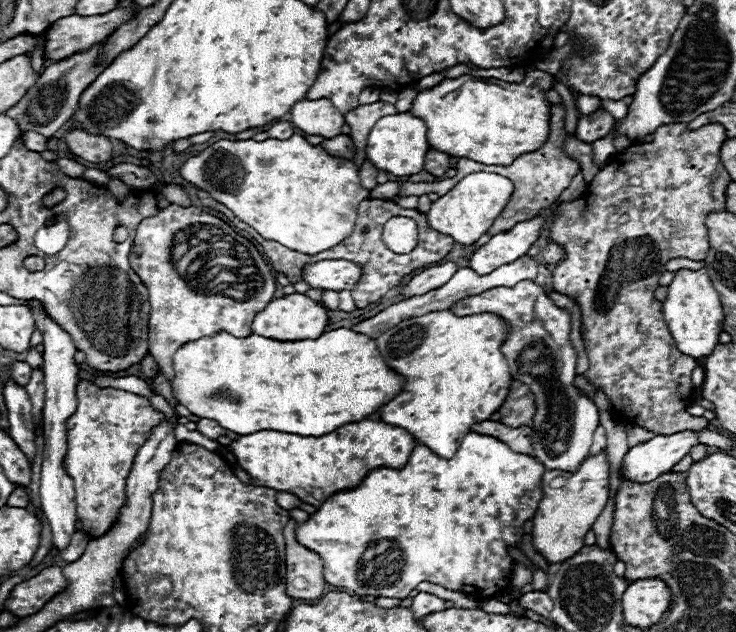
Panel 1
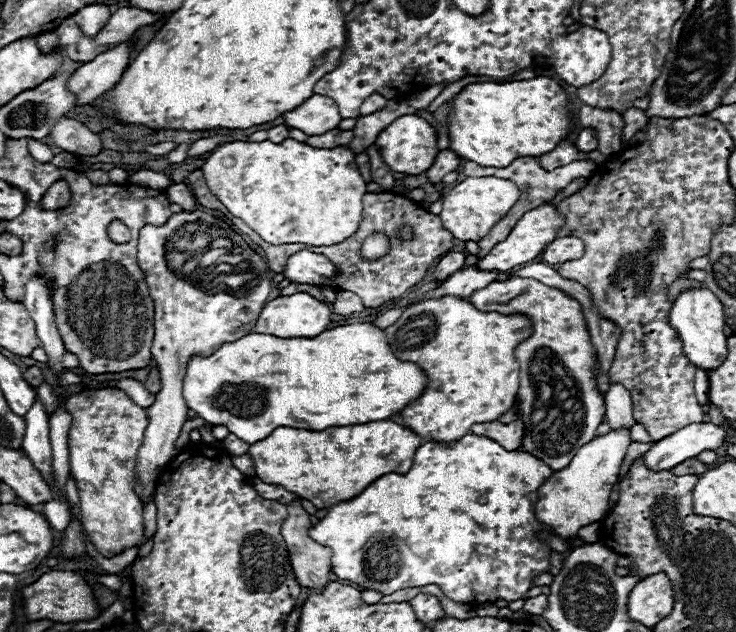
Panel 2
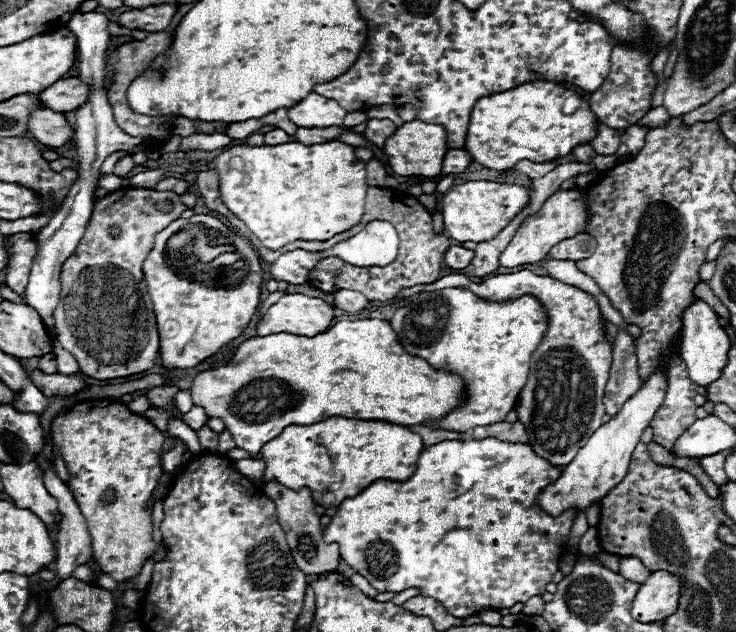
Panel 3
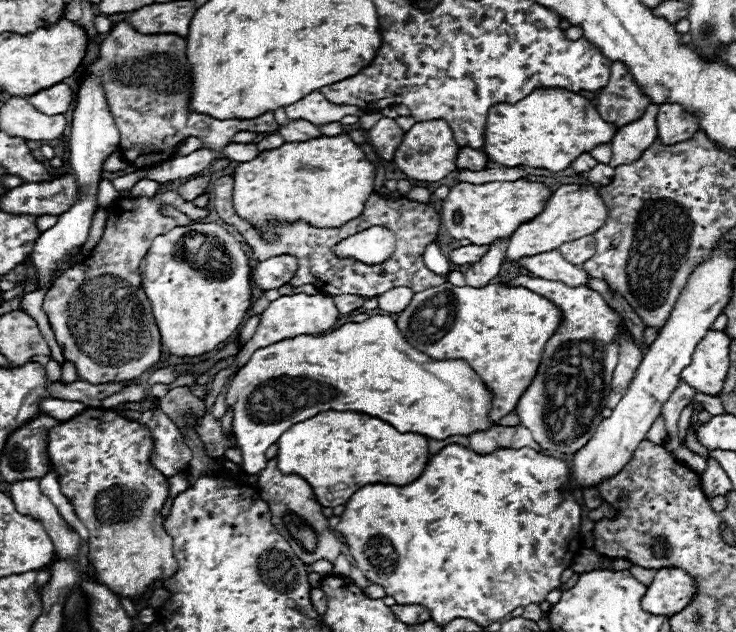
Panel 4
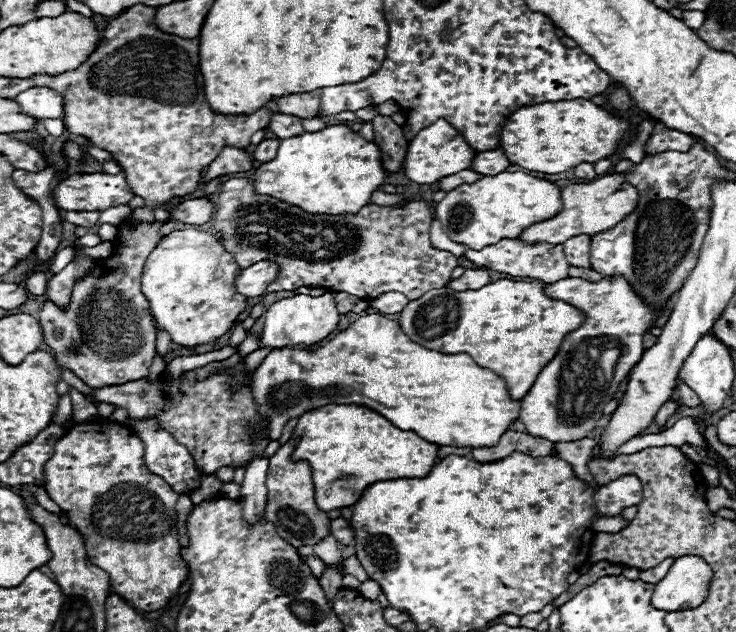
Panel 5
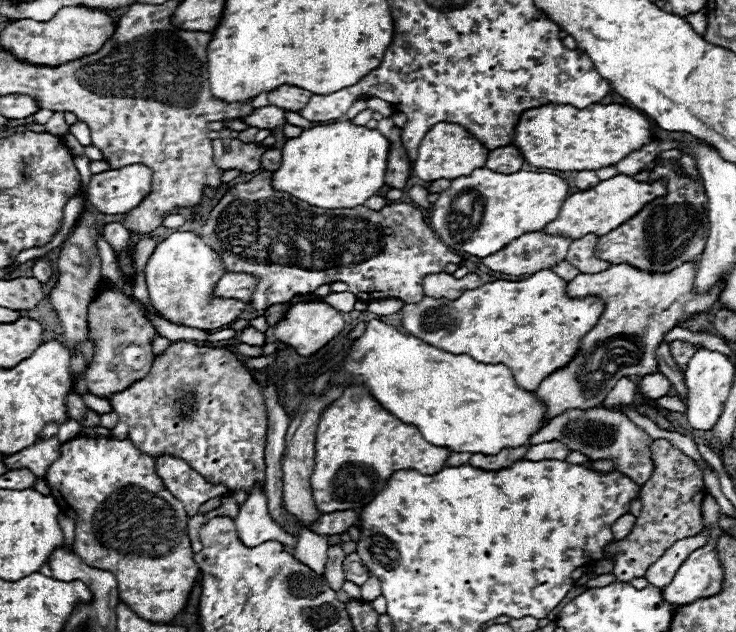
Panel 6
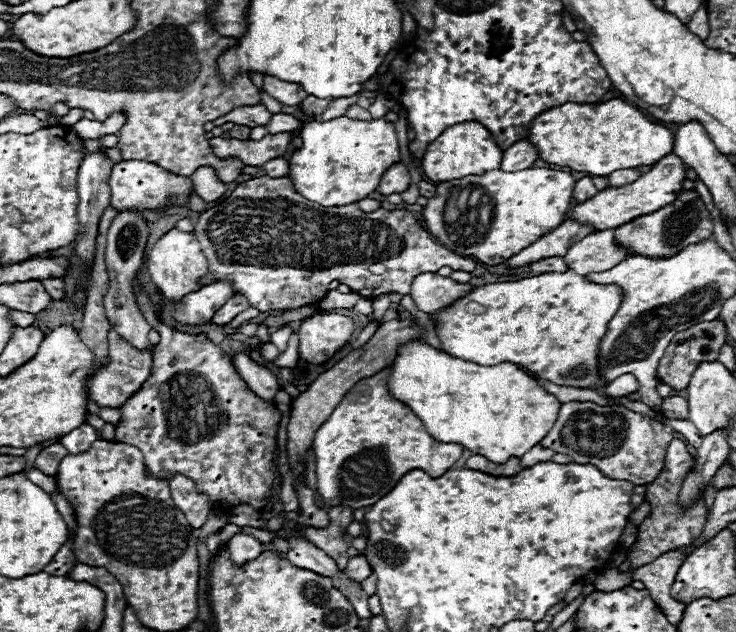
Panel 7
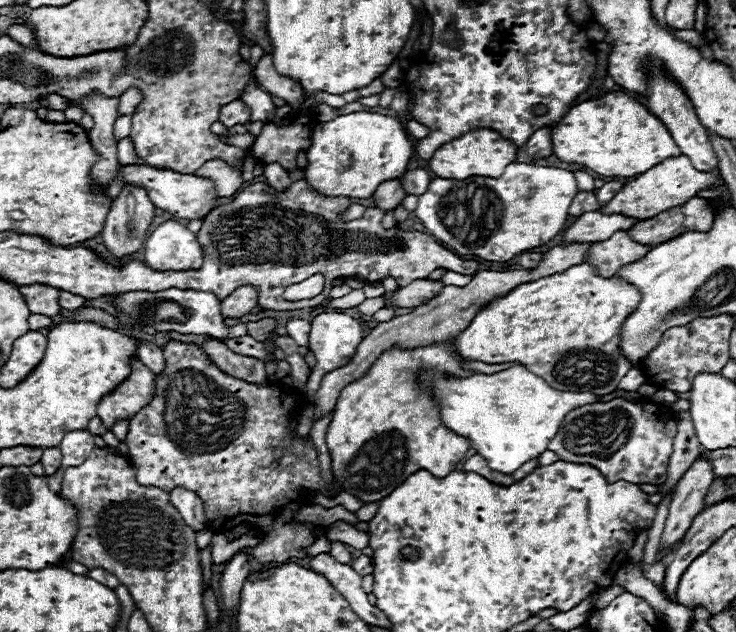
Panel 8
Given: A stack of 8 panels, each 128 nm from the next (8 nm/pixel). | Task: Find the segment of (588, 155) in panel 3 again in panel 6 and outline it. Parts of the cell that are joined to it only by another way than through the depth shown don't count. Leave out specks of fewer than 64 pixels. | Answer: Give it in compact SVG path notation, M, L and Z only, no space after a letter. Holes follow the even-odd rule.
M582 170L582 172L576 172L576 188L578 190L588 190L592 186L598 184L598 176L594 170Z

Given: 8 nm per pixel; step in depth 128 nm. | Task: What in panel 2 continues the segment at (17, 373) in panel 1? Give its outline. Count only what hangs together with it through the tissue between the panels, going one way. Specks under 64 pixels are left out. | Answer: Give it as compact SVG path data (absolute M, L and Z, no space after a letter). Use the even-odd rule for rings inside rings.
M30 366L30 368L26 368L22 376L24 376L24 380L26 380L30 386L34 386L34 388L38 388L40 382L44 380L44 374L42 374L42 370L40 370L38 366Z

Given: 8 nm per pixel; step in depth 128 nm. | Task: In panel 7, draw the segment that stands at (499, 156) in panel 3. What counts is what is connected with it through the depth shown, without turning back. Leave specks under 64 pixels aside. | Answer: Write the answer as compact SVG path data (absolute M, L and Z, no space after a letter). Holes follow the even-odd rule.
M622 98L600 104L562 104L534 118L528 142L536 148L538 158L548 164L566 166L592 176L608 176L620 168L648 166L672 152L672 132L650 122L638 108Z

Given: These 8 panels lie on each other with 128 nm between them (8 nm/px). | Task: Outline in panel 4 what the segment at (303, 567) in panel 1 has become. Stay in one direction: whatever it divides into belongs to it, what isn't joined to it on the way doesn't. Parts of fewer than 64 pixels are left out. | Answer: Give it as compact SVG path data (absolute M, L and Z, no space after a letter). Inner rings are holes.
M272 458L272 460L268 460L266 470L260 472L256 486L258 486L262 500L268 502L268 506L270 506L274 526L284 536L284 540L292 546L296 556L304 564L314 564L320 558L326 558L328 562L334 564L334 560L342 552L342 542L330 530L328 520L322 514L322 506L316 502L316 496L314 496L310 484L300 476L282 474L276 466L276 458Z

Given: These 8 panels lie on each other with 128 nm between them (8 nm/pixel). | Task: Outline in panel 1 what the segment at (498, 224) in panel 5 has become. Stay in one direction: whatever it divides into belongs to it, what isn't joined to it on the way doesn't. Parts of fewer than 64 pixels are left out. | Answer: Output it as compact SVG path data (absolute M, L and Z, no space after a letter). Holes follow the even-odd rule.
M492 172L468 174L448 194L444 194L432 202L430 210L426 212L428 226L440 234L454 238L454 242L458 242L458 244L470 246L482 234L488 232L488 228L494 224L494 220L504 210L512 192L514 192L514 184L506 176L492 174Z

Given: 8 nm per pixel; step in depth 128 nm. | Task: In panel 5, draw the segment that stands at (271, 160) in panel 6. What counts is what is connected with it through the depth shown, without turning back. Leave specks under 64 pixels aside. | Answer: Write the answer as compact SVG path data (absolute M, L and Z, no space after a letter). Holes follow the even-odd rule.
M268 138L268 140L262 140L258 146L256 146L256 152L254 152L254 158L258 162L268 162L276 156L276 150L280 146L280 140L278 138Z

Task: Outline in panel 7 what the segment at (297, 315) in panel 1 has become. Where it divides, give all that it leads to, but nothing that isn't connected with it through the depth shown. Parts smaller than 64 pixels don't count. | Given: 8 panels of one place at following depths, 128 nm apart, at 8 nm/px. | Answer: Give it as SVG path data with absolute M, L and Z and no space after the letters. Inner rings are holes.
M316 312L302 320L298 328L298 354L310 364L322 364L344 346L354 332L354 322L342 314Z

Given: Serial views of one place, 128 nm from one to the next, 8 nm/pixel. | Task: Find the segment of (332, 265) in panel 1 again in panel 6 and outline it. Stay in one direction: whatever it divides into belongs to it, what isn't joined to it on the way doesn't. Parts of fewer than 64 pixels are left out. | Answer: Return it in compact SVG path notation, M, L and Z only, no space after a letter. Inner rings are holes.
M228 272L220 278L216 286L216 296L224 298L250 298L254 292L254 286L258 286L258 278L246 272Z

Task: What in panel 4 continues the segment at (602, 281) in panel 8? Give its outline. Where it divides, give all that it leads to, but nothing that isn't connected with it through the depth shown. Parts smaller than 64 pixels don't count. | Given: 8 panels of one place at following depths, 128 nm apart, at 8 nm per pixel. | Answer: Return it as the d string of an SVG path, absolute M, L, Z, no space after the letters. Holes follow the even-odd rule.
M450 282L414 294L412 302L396 316L398 328L402 330L410 346L414 346L416 350L428 354L434 360L466 360L472 366L472 370L492 392L492 408L488 412L488 418L494 424L516 408L520 396L530 386L542 358L542 348L548 342L548 338L556 332L560 320L560 310L550 300L530 292L528 288L500 284L488 284L484 288L458 288Z

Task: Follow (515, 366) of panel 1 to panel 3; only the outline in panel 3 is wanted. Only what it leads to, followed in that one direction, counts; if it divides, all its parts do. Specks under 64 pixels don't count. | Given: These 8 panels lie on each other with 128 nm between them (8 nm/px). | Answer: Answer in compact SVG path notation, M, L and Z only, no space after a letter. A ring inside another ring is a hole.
M522 270L516 274L498 274L498 276L490 276L480 284L470 282L466 276L462 274L450 274L444 276L433 284L421 284L410 288L402 289L400 296L414 296L418 292L432 292L448 287L462 287L468 290L474 290L474 294L478 294L478 298L486 298L488 302L508 302L520 296L534 296L540 300L542 308L546 310L548 316L548 330L542 336L538 348L532 352L530 358L530 372L528 372L528 382L526 386L520 390L518 394L518 402L516 402L516 412L518 412L518 420L526 426L528 438L530 438L530 446L534 448L534 452L548 460L552 466L566 466L574 460L576 452L588 442L590 434L594 434L594 430L598 430L598 426L602 426L602 416L604 416L604 388L608 382L608 372L610 372L610 364L612 364L612 348L604 338L602 332L602 316L600 316L600 308L596 304L596 300L576 288L576 286L568 286L562 284L554 278L548 276L538 276L530 270Z

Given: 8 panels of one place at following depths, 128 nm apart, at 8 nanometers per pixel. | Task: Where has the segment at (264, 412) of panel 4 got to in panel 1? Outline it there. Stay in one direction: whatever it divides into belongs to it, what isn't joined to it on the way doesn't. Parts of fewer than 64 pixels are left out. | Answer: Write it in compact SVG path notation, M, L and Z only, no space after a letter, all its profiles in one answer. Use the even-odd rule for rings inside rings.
M350 328L324 332L316 340L280 342L250 334L236 338L226 332L198 338L182 344L174 354L174 378L170 380L172 394L194 416L216 420L222 428L236 434L254 434L260 430L278 430L300 436L322 436L336 428L360 422L374 414L382 404L390 402L402 390L404 378L386 366L376 340L356 334Z

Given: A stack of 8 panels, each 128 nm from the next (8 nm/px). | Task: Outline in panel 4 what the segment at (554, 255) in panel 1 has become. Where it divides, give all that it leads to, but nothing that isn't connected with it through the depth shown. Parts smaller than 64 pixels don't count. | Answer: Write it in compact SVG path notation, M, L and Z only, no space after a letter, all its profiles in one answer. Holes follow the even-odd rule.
M588 234L586 238L578 238L574 242L564 242L558 252L572 264L584 264L594 254L594 236Z

